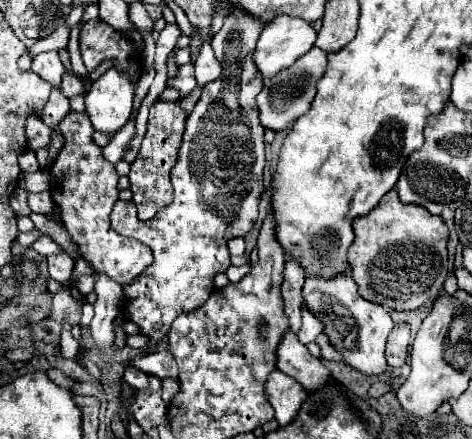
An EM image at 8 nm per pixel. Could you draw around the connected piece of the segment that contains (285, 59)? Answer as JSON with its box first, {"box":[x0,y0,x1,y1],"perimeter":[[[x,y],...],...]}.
{"box":[253,16,315,78],"perimeter":[[[279,16],[279,20],[271,20],[271,24],[267,24],[267,28],[261,32],[261,38],[257,42],[253,60],[257,64],[257,70],[261,72],[263,78],[271,78],[277,72],[281,72],[283,68],[289,68],[291,64],[295,64],[295,60],[299,60],[305,52],[309,52],[313,48],[315,42],[315,30],[311,24],[307,24],[305,20],[295,20],[291,16]]]}

